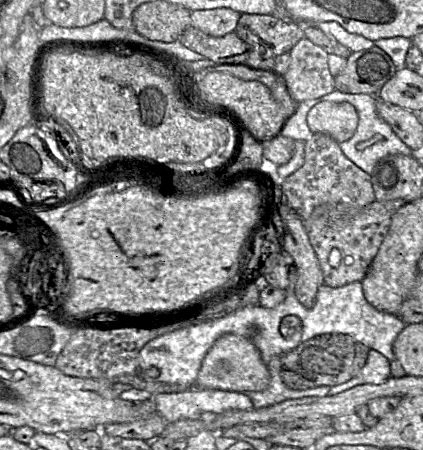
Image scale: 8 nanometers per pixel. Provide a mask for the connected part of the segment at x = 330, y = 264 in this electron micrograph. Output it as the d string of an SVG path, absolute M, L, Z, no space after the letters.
M375 200L363 207L351 220L334 220L334 212L329 211L326 205L320 205L308 218L302 219L321 267L323 284L337 288L361 282L389 230L393 214L405 203L405 200Z

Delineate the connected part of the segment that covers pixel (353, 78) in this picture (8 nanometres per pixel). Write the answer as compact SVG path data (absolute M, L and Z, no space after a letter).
M378 47L352 52L345 68L334 77L335 90L345 94L379 95L382 87L395 75L397 68L390 56Z

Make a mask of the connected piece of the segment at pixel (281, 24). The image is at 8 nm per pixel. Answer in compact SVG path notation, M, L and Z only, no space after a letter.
M241 14L234 32L250 47L266 49L274 56L290 52L305 37L296 21L263 14Z

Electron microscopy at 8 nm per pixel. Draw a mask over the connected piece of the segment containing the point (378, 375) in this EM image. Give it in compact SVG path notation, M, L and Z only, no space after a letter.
M370 349L366 363L360 372L349 381L331 387L327 396L333 396L357 385L381 384L389 377L391 377L390 361L378 351Z

